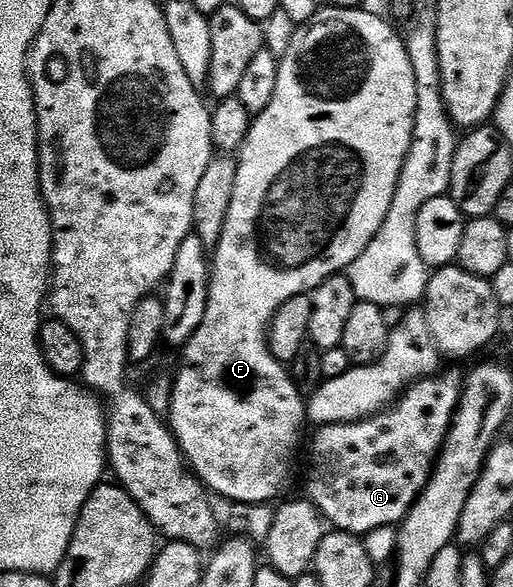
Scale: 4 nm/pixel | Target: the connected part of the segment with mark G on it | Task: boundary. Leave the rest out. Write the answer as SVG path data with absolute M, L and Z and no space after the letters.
M441 371L413 382L388 409L372 417L364 417L362 421L322 425L316 430L307 497L334 530L354 535L373 535L389 527L385 525L400 526L433 474L433 466L437 464L437 456L445 446L445 436L449 434L449 426L453 423L462 392L462 374Z

